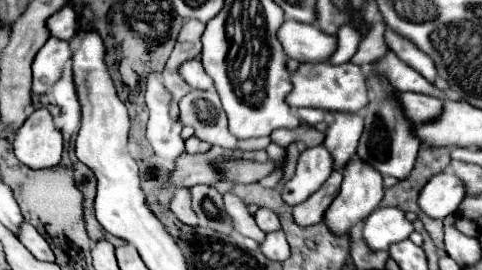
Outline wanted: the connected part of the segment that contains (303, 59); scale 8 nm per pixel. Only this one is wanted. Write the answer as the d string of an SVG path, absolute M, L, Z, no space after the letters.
M284 21L278 29L278 41L286 55L300 63L318 63L332 55L336 49L336 37L318 31L316 25Z

